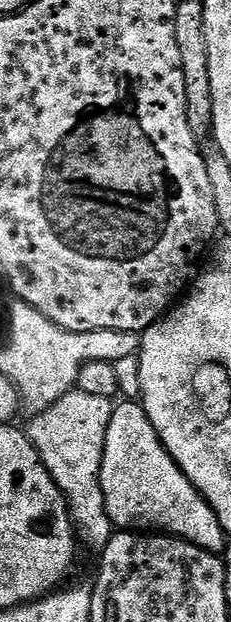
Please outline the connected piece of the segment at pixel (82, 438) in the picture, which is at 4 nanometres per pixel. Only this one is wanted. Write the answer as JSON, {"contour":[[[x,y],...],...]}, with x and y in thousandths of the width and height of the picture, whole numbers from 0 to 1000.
{"contour":[[[316,624],[242,648],[152,667],[134,674],[139,680],[113,685],[121,706],[147,714],[182,746],[294,807],[342,863],[359,870],[368,865],[411,881],[446,881],[494,857],[433,777],[442,733],[459,720],[459,688],[476,688],[489,658],[489,641],[390,637]]]}

